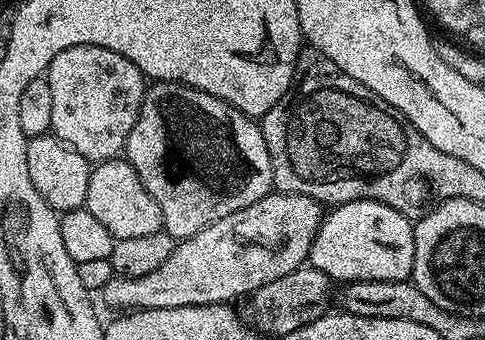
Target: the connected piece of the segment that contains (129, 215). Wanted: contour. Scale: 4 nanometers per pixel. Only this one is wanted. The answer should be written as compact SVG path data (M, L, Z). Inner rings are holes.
M125 158L100 160L92 167L85 206L89 214L101 221L105 230L109 230L109 234L113 234L116 240L163 231L161 206L153 202L153 194L145 190L145 182L137 178L137 170L133 170L133 166Z

